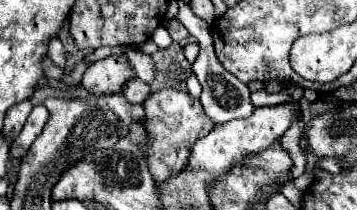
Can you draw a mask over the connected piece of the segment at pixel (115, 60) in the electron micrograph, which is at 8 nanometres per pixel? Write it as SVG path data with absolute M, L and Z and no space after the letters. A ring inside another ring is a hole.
M113 55L107 59L99 59L89 65L87 73L81 79L81 87L87 89L91 95L109 95L109 93L121 93L123 83L127 79L135 79L135 71L131 69L127 59L121 59L121 55Z

